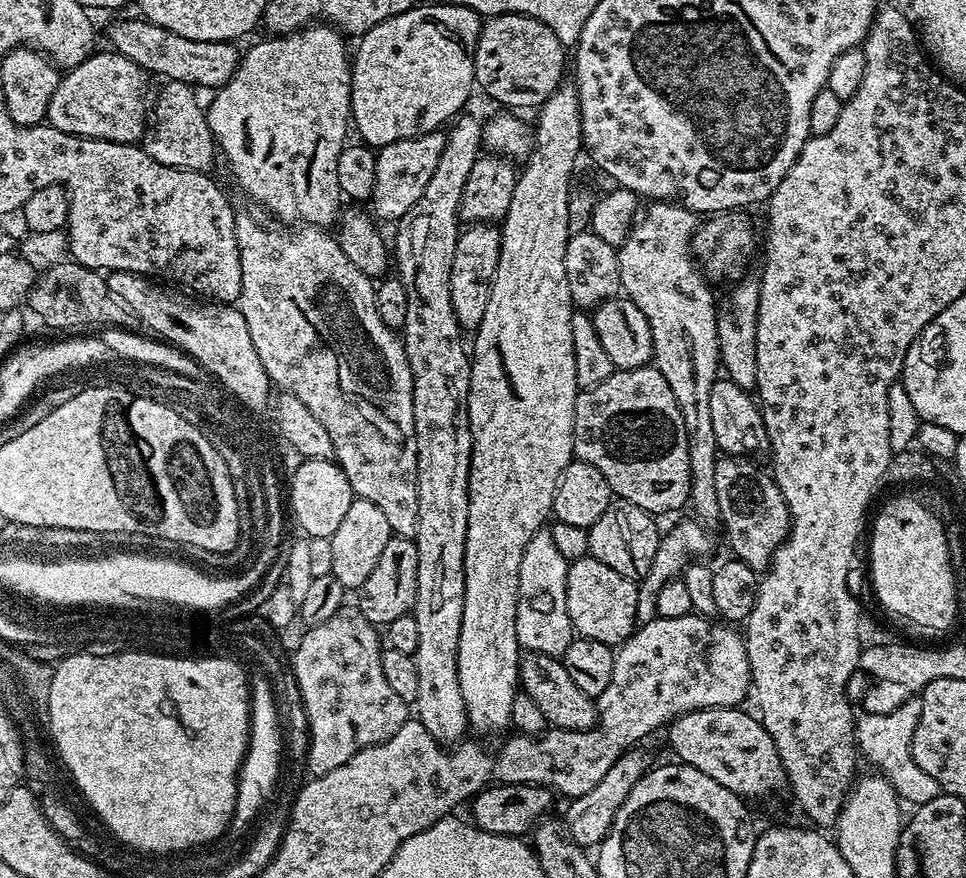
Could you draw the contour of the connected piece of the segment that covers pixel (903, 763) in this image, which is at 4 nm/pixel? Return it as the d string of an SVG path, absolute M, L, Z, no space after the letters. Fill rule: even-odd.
M909 698L894 710L890 710L890 714L872 710L869 716L861 715L856 721L856 747L859 755L863 759L865 756L876 767L873 769L890 782L897 797L905 805L912 804L911 806L928 803L942 792L938 782L934 782L934 778L930 778L930 774L926 774L926 770L922 770L922 766L914 762L912 739L914 730L918 730L919 717L919 699Z

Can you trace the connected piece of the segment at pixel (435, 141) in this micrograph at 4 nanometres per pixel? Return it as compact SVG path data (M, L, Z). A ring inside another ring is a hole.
M437 130L424 136L416 136L414 139L399 140L375 153L376 173L370 212L377 221L400 221L418 202L418 198L422 198L422 190L426 190L430 183L430 177L438 167L438 158L442 158L442 150L447 141L447 135Z

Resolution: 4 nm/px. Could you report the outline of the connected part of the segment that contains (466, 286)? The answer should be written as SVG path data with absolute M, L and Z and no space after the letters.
M472 224L460 233L454 246L454 262L450 270L450 302L454 306L456 321L465 333L475 333L486 314L490 302L492 279L500 261L501 229L495 225Z

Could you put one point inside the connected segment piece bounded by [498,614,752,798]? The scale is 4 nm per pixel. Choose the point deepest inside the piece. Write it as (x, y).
(665, 669)

